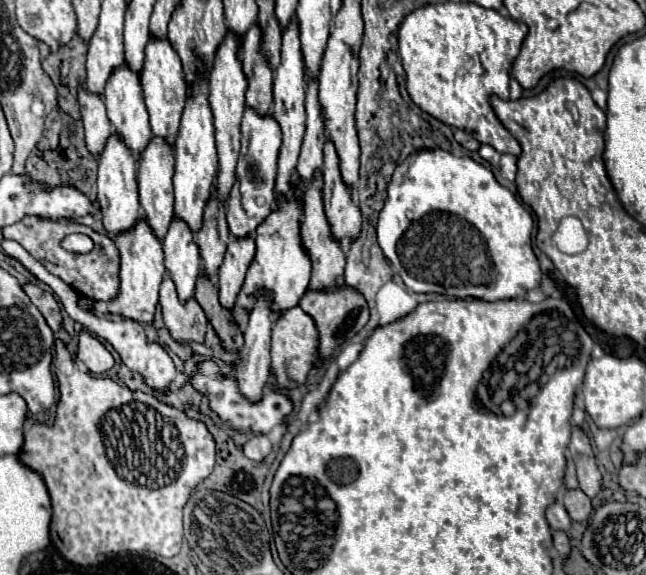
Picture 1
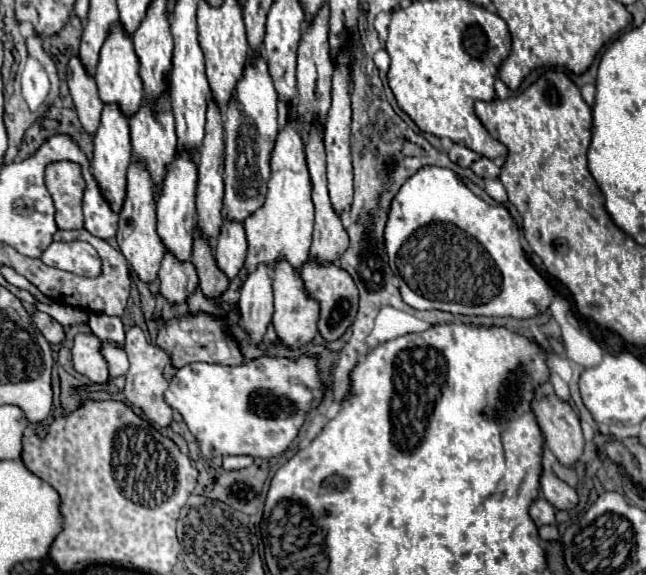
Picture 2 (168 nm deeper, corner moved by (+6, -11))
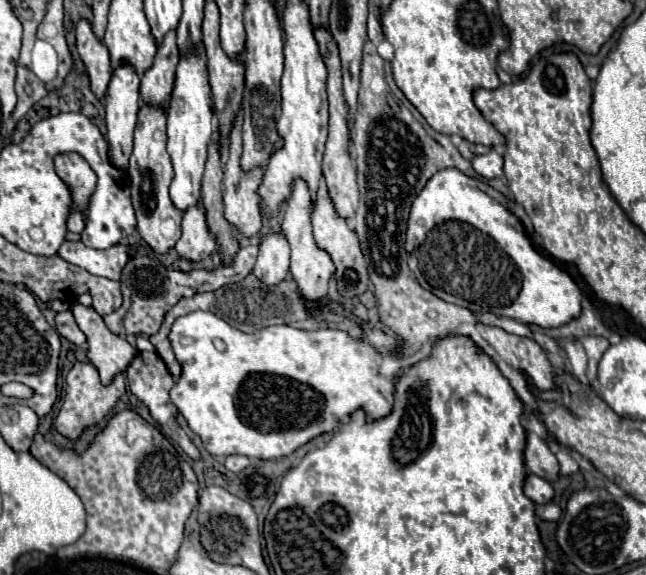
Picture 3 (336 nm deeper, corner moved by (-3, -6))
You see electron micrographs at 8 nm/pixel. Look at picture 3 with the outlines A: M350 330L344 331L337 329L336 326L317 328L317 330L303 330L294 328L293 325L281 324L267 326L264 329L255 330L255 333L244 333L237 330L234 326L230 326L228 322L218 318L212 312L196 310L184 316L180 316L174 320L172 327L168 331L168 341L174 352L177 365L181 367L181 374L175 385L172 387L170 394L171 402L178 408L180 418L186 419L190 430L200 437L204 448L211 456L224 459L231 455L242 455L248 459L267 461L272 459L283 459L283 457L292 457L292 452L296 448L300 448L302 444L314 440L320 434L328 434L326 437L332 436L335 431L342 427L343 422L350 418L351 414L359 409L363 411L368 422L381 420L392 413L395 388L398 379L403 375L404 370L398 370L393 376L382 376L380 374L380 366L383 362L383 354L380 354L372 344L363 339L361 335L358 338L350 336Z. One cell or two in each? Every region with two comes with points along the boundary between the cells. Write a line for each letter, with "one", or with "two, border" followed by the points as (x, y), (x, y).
A: one

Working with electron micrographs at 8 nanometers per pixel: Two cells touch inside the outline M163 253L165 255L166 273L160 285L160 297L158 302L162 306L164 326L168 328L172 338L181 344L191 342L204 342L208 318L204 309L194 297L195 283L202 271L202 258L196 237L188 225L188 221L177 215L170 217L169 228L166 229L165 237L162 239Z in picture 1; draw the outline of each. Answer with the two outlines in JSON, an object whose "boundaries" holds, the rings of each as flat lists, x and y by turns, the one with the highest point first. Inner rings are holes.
{"boundaries":[[[170,217,169,228,162,239,166,273,172,276,182,301,194,297,195,283,202,271,202,258,196,237,188,221]],[[165,273,161,282,158,302,162,306,164,326,177,343,189,345,191,342,204,342,208,318,203,307,195,297,182,301,168,273]]]}

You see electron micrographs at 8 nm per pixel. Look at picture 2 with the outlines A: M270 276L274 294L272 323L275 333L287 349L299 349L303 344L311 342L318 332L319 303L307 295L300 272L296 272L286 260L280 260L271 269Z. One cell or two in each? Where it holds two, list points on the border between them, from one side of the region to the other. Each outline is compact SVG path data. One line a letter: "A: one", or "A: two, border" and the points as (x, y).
A: one

